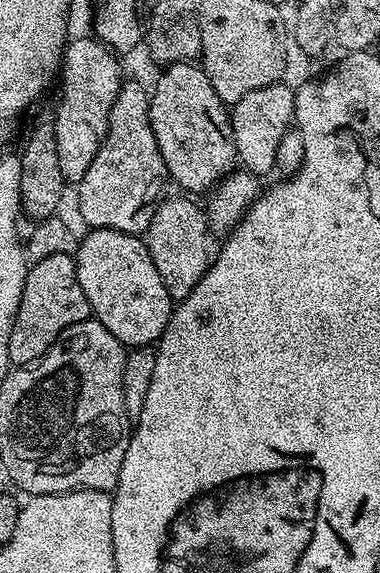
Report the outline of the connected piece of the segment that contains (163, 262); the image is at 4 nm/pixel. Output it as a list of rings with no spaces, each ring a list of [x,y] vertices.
[[[185,194],[176,195],[166,195],[157,205],[143,239],[149,248],[151,262],[155,262],[155,270],[159,270],[159,278],[163,278],[163,286],[167,286],[167,294],[173,301],[179,302],[187,298],[195,286],[199,286],[199,278],[203,278],[209,268],[211,229],[206,209],[193,201],[196,199]]]

